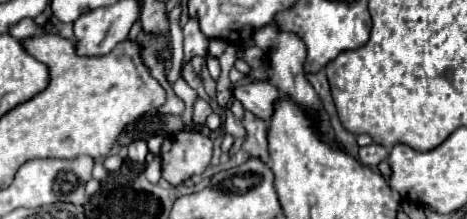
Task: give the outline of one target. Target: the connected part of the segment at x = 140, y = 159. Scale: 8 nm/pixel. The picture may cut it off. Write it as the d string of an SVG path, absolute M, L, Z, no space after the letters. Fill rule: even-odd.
M133 141L129 145L129 159L133 163L145 163L147 157L147 143L145 141Z

